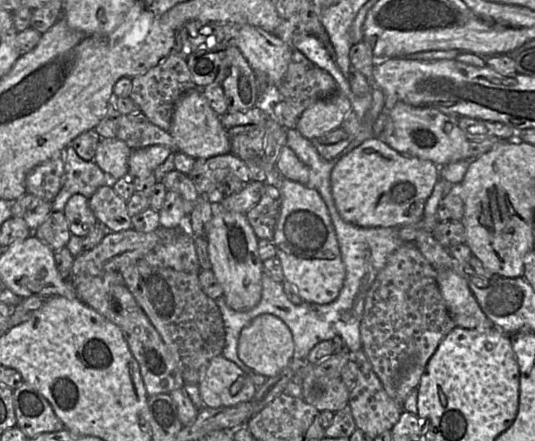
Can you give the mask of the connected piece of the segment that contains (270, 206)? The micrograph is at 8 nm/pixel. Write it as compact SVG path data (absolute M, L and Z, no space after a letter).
M264 184L259 202L245 213L258 239L272 241L275 227L279 218L281 194L270 184Z

